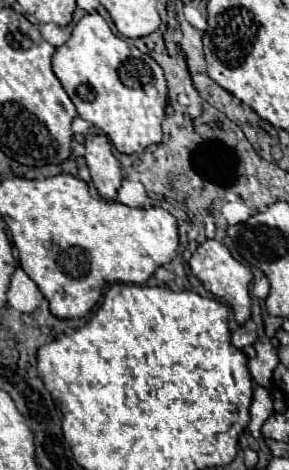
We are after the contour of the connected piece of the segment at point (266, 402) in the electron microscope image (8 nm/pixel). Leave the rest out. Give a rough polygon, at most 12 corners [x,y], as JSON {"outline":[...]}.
{"outline":[[257,386],[249,408],[249,432],[261,436],[263,422],[273,414],[267,388]]}

